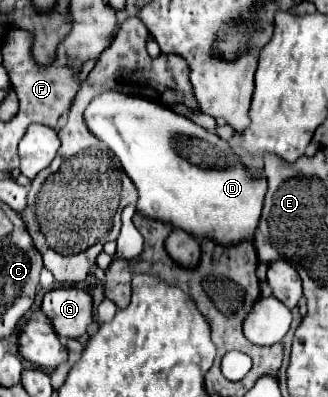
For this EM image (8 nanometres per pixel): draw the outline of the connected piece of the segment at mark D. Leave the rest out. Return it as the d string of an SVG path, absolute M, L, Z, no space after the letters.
M115 91L97 95L87 107L87 127L121 161L125 173L139 191L137 211L153 219L165 219L215 243L253 239L265 201L265 175L247 171L229 143L199 127L173 109Z

